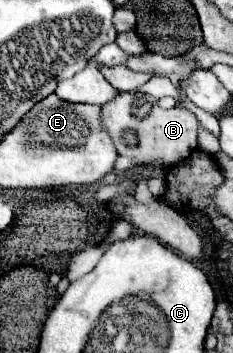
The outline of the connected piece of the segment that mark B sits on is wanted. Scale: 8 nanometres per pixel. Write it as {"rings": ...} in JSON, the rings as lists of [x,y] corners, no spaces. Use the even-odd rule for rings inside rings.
{"rings":[[[122,92],[122,96],[116,96],[116,100],[102,106],[102,120],[108,128],[118,154],[134,158],[138,164],[174,164],[176,156],[186,158],[196,150],[198,142],[198,130],[202,128],[200,120],[194,112],[174,106],[170,110],[164,110],[158,106],[156,98],[146,96],[142,92]],[[144,106],[150,110],[144,116]]]}

